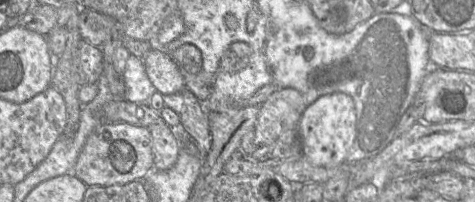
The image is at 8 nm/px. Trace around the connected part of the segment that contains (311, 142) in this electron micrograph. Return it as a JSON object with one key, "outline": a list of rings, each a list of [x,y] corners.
{"outline":[[[335,92],[307,106],[300,119],[301,153],[316,166],[336,167],[345,162],[356,133],[356,110],[352,97]]]}

